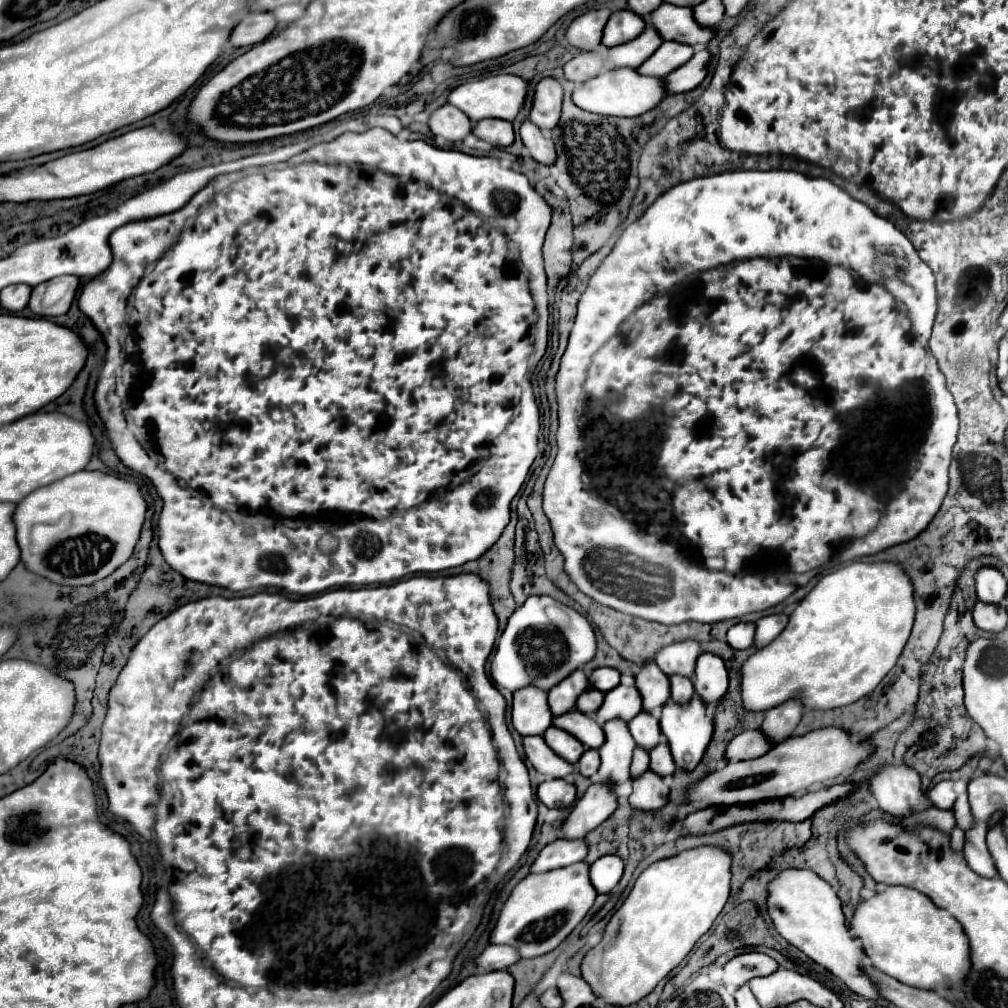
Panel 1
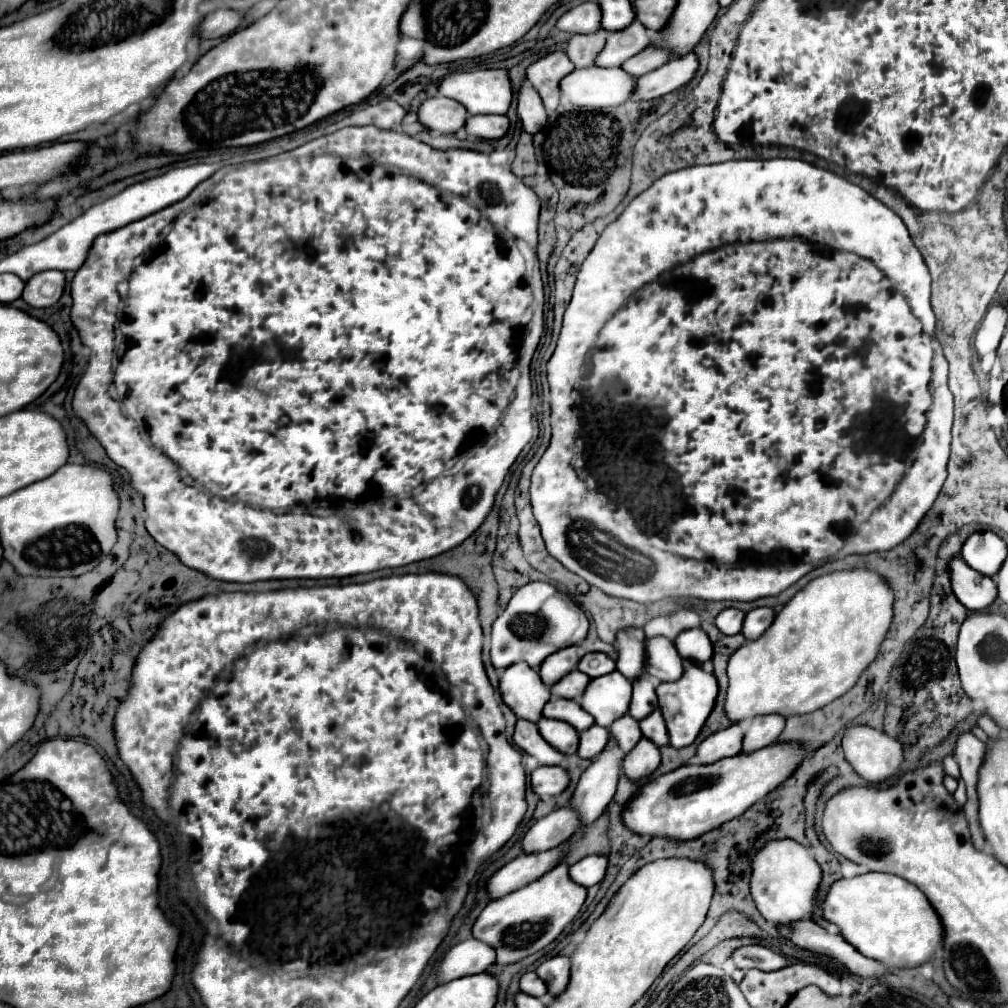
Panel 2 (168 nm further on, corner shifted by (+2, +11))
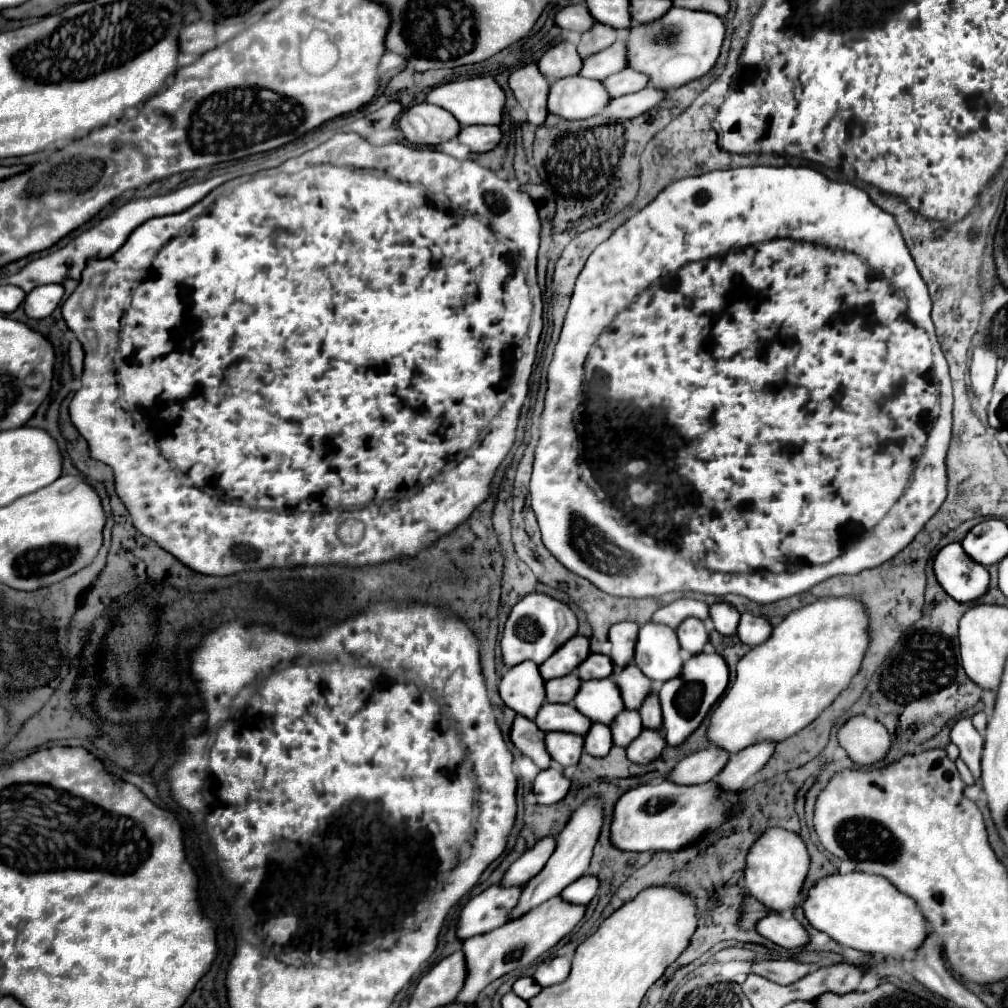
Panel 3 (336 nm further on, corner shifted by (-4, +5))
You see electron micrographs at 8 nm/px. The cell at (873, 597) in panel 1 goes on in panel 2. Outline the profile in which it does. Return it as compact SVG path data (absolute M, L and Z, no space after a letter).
M867 569L835 571L807 583L775 617L773 625L755 641L739 647L727 667L729 689L725 697L725 713L731 723L741 723L757 715L805 715L813 713L847 693L875 659L885 633L893 619L893 593L887 581Z

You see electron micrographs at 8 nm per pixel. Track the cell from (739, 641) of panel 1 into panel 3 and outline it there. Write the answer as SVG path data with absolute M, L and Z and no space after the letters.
M717 603L717 605L711 605L709 609L711 613L711 619L713 619L713 625L715 629L721 633L721 635L735 635L737 633L737 625L739 625L739 611L731 605L725 605L725 603Z

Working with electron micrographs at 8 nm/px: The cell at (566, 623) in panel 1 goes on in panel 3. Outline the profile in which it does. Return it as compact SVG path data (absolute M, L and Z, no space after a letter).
M529 593L511 609L511 615L505 623L503 639L501 639L501 659L507 667L519 665L523 661L533 661L541 665L561 645L565 645L571 637L575 637L577 629L579 629L579 621L565 603L545 593Z

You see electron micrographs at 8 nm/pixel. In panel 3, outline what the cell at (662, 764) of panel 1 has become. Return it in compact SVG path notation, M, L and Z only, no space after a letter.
M657 689L643 703L639 715L643 719L643 727L655 729L655 731L661 731L663 729L663 717L661 717L661 705L659 705L659 697L657 697Z

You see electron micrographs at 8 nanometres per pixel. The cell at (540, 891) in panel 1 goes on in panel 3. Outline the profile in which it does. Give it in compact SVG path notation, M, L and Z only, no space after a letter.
M555 895L551 899L547 899L545 903L537 905L535 909L527 911L525 915L507 921L505 925L485 933L485 935L475 935L463 941L463 951L465 951L465 959L467 959L467 967L469 967L469 975L467 975L467 983L463 987L463 991L457 995L457 1003L465 1003L465 1001L475 1001L477 995L481 993L481 989L485 989L491 981L503 977L509 971L521 969L521 967L529 967L537 957L541 957L545 951L549 951L551 947L555 947L585 915L585 905L579 903L565 903L565 899L561 895Z

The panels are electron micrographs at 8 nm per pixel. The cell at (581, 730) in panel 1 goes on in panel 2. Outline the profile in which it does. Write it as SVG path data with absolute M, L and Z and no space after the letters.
M551 697L547 705L543 707L543 717L547 719L559 719L569 725L573 725L579 733L589 729L595 721L593 717L581 709L581 705L573 699L563 699L563 697Z

